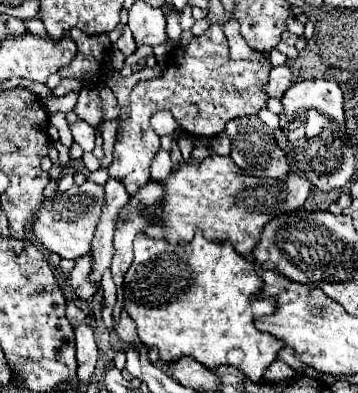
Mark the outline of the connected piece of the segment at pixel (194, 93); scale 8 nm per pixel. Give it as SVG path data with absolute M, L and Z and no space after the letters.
M211 25L203 35L193 37L189 41L189 45L177 47L171 63L167 65L167 69L163 73L163 77L135 83L131 99L129 99L129 113L127 113L125 119L119 121L119 127L117 127L115 153L113 153L113 161L107 169L109 177L125 183L125 189L127 189L129 195L133 195L145 183L149 183L149 167L151 167L151 159L155 157L155 155L151 155L151 125L149 125L149 119L155 111L161 111L161 109L169 111L173 115L173 119L179 123L179 127L183 127L183 131L193 135L193 137L215 137L215 135L225 131L227 121L241 117L241 115L253 115L259 109L267 107L269 97L263 93L263 83L269 77L269 71L271 71L269 59L265 59L265 61L233 61L229 57L227 39L223 35L221 25Z

